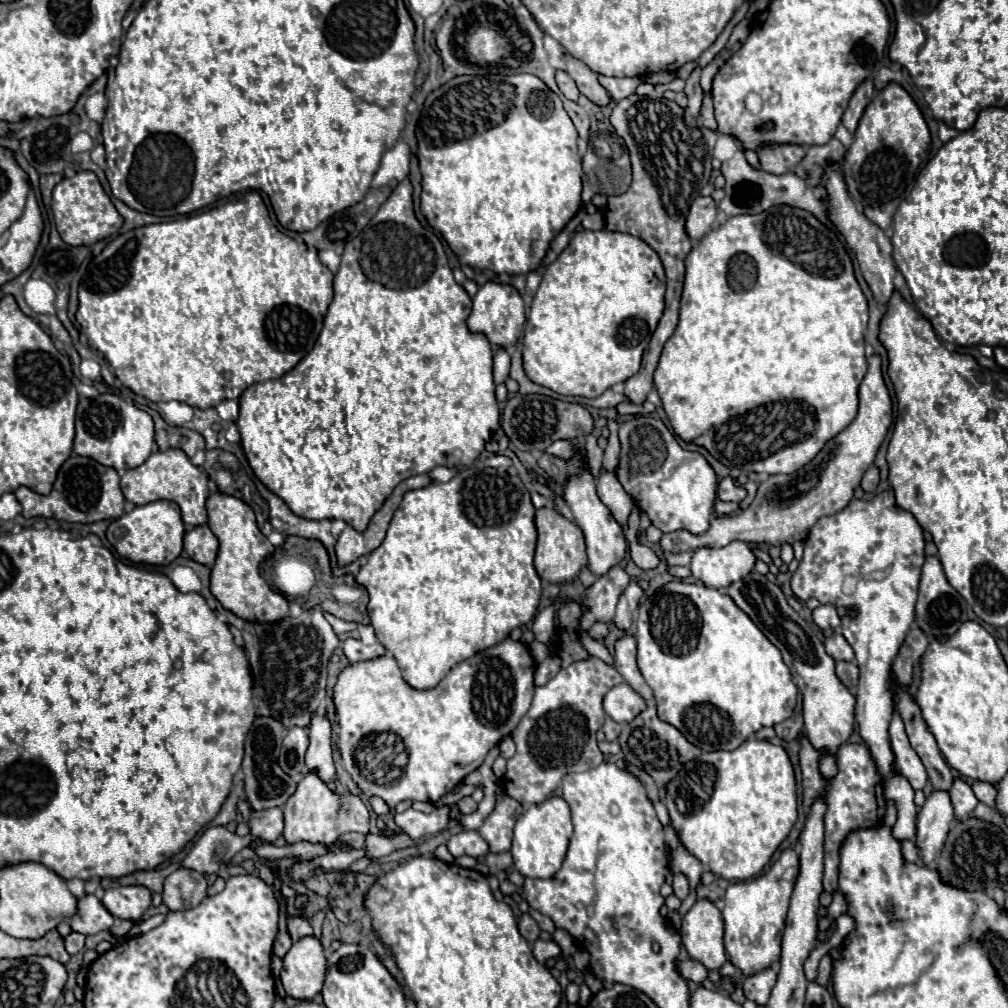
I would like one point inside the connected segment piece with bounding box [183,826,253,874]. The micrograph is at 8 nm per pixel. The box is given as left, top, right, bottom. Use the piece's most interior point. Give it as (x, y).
(216, 845)

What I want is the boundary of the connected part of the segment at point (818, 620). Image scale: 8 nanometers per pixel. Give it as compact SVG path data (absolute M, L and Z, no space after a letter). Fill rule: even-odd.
M819 606L813 610L813 622L821 628L821 630L827 630L827 628L839 628L841 620L839 620L839 614L837 614L837 608L835 606Z

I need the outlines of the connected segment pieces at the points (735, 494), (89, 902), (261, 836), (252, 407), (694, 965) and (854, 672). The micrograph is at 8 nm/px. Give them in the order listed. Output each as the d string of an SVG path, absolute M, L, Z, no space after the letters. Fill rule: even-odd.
M727 476L719 482L717 496L719 496L719 500L725 500L725 502L741 502L747 496L747 490L743 486L737 486L733 482L733 478Z
M85 894L83 898L77 900L77 912L69 920L71 928L85 936L107 930L113 926L113 922L115 922L115 918L111 916L111 912L107 912L107 908L103 908L101 900L95 898L93 894Z
M279 808L267 812L251 812L249 818L251 836L259 842L275 842L283 834L283 814Z
M409 176L399 182L399 186L391 192L391 196L383 202L379 212L371 218L367 228L351 242L347 242L345 252L341 254L341 266L333 280L335 298L329 304L323 330L313 346L313 350L285 376L277 380L267 380L253 384L239 398L239 418L237 428L241 434L241 444L247 454L247 460L255 472L255 476L277 496L285 500L285 504L301 518L307 520L345 520L357 532L363 532L373 518L373 514L381 508L381 504L389 498L393 488L411 476L427 474L435 466L447 468L463 468L471 466L485 448L485 442L491 438L493 430L499 426L499 406L495 400L495 382L493 382L493 354L491 344L485 334L471 332L467 328L467 316L471 312L471 298L463 286L459 286L449 268L445 250L435 232L423 226L413 212L413 186Z
M685 960L685 962L677 962L677 972L685 978L685 980L693 980L693 982L703 982L707 978L707 970L701 962L697 960Z
M837 662L835 664L835 674L837 678L847 686L847 688L855 688L857 680L859 680L859 668L855 662Z

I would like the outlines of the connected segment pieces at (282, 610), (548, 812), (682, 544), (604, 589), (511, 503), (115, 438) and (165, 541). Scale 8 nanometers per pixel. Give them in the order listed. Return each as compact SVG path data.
M215 492L207 498L209 528L219 540L219 552L215 564L211 566L211 594L223 604L223 608L245 620L257 622L277 622L289 614L289 602L283 594L273 592L269 584L261 578L259 562L263 562L271 552L273 544L257 528L255 512L243 500Z
M551 796L543 804L531 804L523 810L513 828L513 862L515 868L527 878L551 878L559 872L567 854L569 838L573 834L569 804L561 796Z
M873 354L867 358L867 362L869 362L869 370L863 382L859 384L859 412L855 420L843 432L831 438L823 446L823 450L815 456L815 460L811 460L807 466L803 466L793 474L773 474L769 480L761 482L757 496L747 510L735 516L713 518L705 534L697 536L687 530L663 534L661 538L663 552L685 552L701 546L721 548L733 540L751 542L751 544L777 544L777 546L781 546L783 542L791 544L795 540L805 540L809 528L821 516L825 514L831 516L843 510L853 498L853 492L859 486L863 472L873 464L875 454L893 422L893 404L883 380L881 356Z
M621 566L609 568L607 574L599 576L595 584L585 588L585 604L589 610L581 612L579 630L587 632L595 622L609 624L615 616L615 606L621 596L621 592L629 584L629 574Z
M477 466L463 468L445 484L431 482L429 486L419 488L419 490L411 490L403 496L403 502L399 504L399 508L393 514L393 520L389 524L385 540L381 542L381 546L377 550L373 550L369 554L367 564L361 566L361 570L357 574L357 584L365 586L369 592L367 612L371 618L371 626L375 628L377 640L395 656L395 660L403 672L403 678L409 686L413 686L417 690L435 688L455 664L471 658L473 654L485 650L489 646L499 644L501 640L505 640L509 636L509 632L513 628L525 626L527 622L533 620L533 616L537 614L539 596L541 596L541 580L539 580L535 566L533 566L535 544L537 544L535 508L531 504L529 490L519 480L519 476L513 468L477 468Z
M99 394L97 398L79 400L77 420L75 420L75 444L73 450L79 456L97 460L103 466L115 470L137 468L153 452L153 420L145 410L139 410L135 404L121 400L115 394Z
M157 500L143 506L135 506L131 512L115 518L107 528L107 540L127 560L135 564L171 564L183 550L185 526L181 520L179 506L169 500Z

